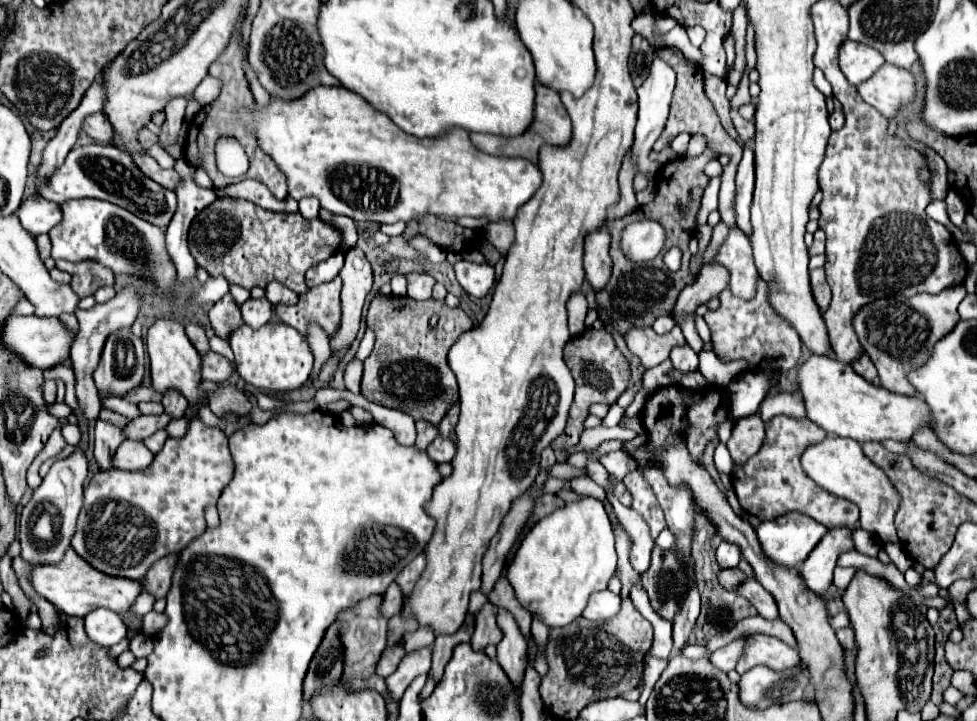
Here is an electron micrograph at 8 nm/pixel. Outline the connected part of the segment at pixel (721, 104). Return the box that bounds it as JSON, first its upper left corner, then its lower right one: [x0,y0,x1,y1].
[704,74,738,140]

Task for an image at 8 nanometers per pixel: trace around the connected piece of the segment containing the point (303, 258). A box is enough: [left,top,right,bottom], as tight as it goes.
[188,196,342,294]

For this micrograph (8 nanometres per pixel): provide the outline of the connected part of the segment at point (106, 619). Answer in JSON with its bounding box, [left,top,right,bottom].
[84,608,126,646]

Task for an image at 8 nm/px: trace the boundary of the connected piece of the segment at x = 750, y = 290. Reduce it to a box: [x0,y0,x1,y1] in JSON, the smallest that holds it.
[712,230,758,300]

